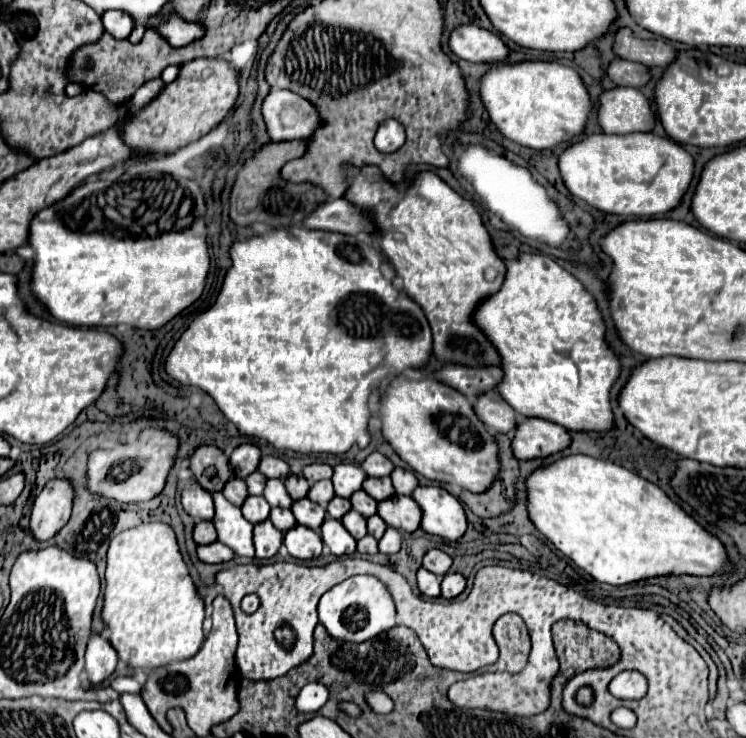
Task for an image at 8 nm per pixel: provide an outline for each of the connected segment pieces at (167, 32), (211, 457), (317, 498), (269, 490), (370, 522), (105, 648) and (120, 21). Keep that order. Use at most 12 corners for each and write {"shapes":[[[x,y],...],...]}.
{"shapes":[[[179,16],[159,20],[149,18],[147,28],[157,28],[173,47],[201,38],[201,24],[191,24]],[[199,446],[189,456],[195,480],[211,464],[221,486],[231,474],[227,458],[217,446]],[[331,480],[315,482],[307,498],[327,506],[335,492]],[[269,478],[263,496],[271,506],[291,508],[283,480]],[[377,514],[367,518],[367,532],[381,538],[387,524]],[[93,634],[85,670],[93,686],[117,668],[117,652],[107,638]],[[121,10],[101,14],[105,30],[117,40],[128,38],[133,22]]]}

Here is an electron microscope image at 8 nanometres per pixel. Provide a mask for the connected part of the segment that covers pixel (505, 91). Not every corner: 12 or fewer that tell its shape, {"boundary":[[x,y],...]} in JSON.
{"boundary":[[497,62],[479,96],[533,150],[579,134],[593,106],[559,62]]}

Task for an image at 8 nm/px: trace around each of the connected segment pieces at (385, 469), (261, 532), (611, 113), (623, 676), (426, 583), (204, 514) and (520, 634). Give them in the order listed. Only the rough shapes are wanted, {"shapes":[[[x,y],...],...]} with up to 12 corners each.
{"shapes":[[[373,452],[361,468],[367,476],[389,476],[393,464],[383,454]],[[269,520],[253,528],[257,558],[271,558],[283,542]],[[629,86],[601,92],[597,124],[607,134],[649,132],[649,100]],[[625,670],[608,685],[623,700],[639,700],[647,694],[647,678]],[[425,568],[417,570],[421,594],[437,598],[441,594],[439,576]],[[199,484],[181,492],[183,510],[197,520],[215,514],[211,494]],[[517,614],[493,626],[499,660],[479,672],[521,672],[531,638]]]}

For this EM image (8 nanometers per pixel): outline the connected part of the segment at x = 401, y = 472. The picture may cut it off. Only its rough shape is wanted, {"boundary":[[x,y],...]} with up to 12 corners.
{"boundary":[[405,468],[391,474],[395,494],[409,496],[417,486],[415,474]]}

